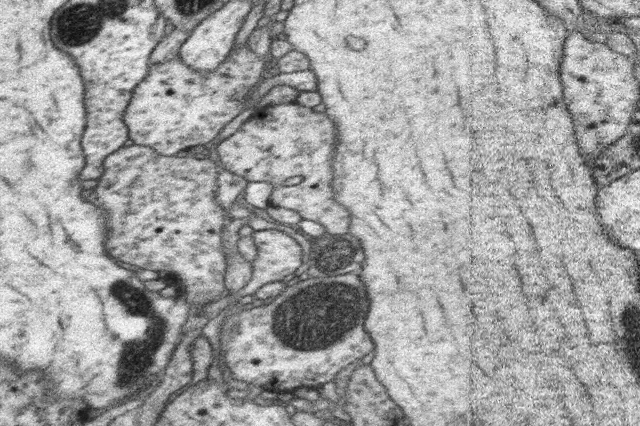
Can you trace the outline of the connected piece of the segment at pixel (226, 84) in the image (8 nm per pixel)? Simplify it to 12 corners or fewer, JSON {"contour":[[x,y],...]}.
{"contour":[[247,42],[210,73],[152,64],[123,114],[164,156],[212,146],[267,68]]}

